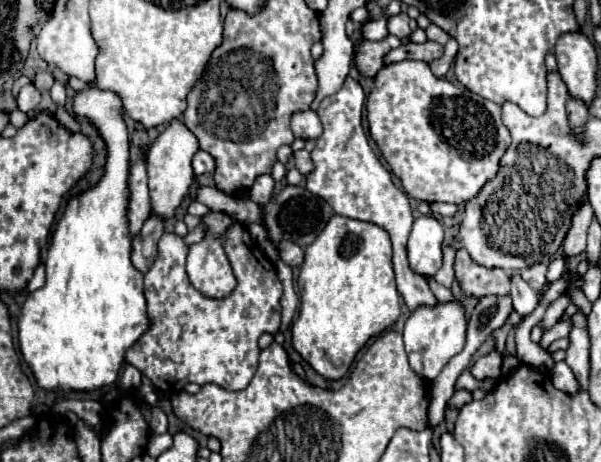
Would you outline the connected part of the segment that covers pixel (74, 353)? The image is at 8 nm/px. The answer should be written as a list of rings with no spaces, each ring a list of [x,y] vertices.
[[[86,88],[74,98],[74,114],[88,116],[90,122],[100,130],[108,146],[106,172],[102,180],[88,192],[72,198],[62,214],[50,248],[46,266],[46,284],[30,292],[20,314],[18,338],[20,352],[30,366],[38,386],[48,392],[94,392],[110,386],[118,380],[118,372],[124,364],[126,350],[146,332],[146,298],[142,288],[142,274],[130,262],[130,234],[126,224],[126,204],[128,204],[128,132],[122,120],[122,104],[114,92],[102,92],[96,88]]]

